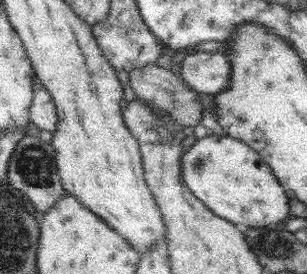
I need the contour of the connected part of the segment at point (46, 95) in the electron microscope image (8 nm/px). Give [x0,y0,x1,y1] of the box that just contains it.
[32,77,60,134]

